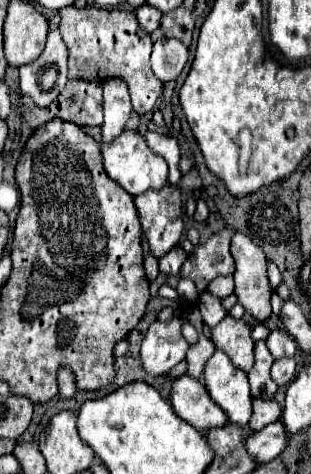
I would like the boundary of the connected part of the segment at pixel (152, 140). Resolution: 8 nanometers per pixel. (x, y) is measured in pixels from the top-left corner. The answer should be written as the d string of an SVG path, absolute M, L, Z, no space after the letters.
M146 132L146 144L150 144L152 152L158 152L158 156L162 156L168 166L170 166L170 174L172 174L172 184L178 184L180 180L180 172L178 172L178 160L180 160L180 150L178 150L178 142L174 136L164 136L158 132Z

